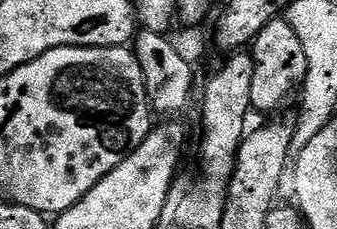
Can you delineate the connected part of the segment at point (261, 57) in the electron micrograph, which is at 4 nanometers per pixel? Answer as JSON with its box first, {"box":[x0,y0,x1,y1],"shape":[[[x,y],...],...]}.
{"box":[250,17,308,113],"shape":[[[279,17],[274,19],[268,25],[264,25],[264,29],[254,38],[252,44],[252,54],[254,57],[254,68],[252,69],[252,101],[250,102],[251,108],[257,111],[274,111],[270,113],[278,113],[282,107],[282,103],[286,103],[290,98],[295,98],[296,92],[301,88],[302,84],[306,82],[306,74],[308,73],[308,57],[304,57],[304,45],[300,45],[300,37],[296,37],[296,33],[292,29],[292,25],[285,18]]]}

